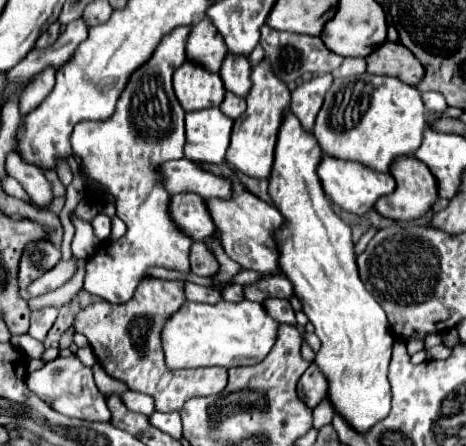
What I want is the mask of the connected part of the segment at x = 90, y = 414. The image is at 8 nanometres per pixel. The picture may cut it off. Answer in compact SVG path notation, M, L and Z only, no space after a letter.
M76 354L58 356L56 360L50 360L42 368L30 372L26 376L26 388L30 388L30 392L34 392L40 400L50 404L54 410L62 412L64 416L72 416L72 418L80 418L80 420L100 420L100 422L110 420L110 410L106 406L106 398L96 388L92 370L88 366L84 366Z

